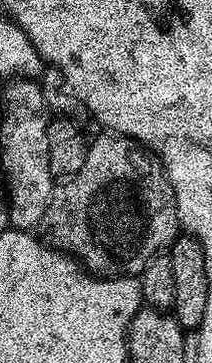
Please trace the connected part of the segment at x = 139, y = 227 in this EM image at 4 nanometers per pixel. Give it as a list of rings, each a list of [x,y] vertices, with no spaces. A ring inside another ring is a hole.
[[[101,132],[97,139],[88,143],[89,151],[83,160],[83,168],[77,174],[71,174],[54,189],[51,200],[47,204],[45,221],[43,223],[44,237],[49,245],[61,250],[64,254],[72,254],[90,274],[103,278],[116,278],[118,276],[137,276],[144,270],[145,265],[152,262],[162,252],[168,251],[175,239],[179,236],[179,223],[177,221],[177,197],[165,175],[165,167],[160,158],[152,150],[138,143],[136,138],[124,138],[122,134]]]

